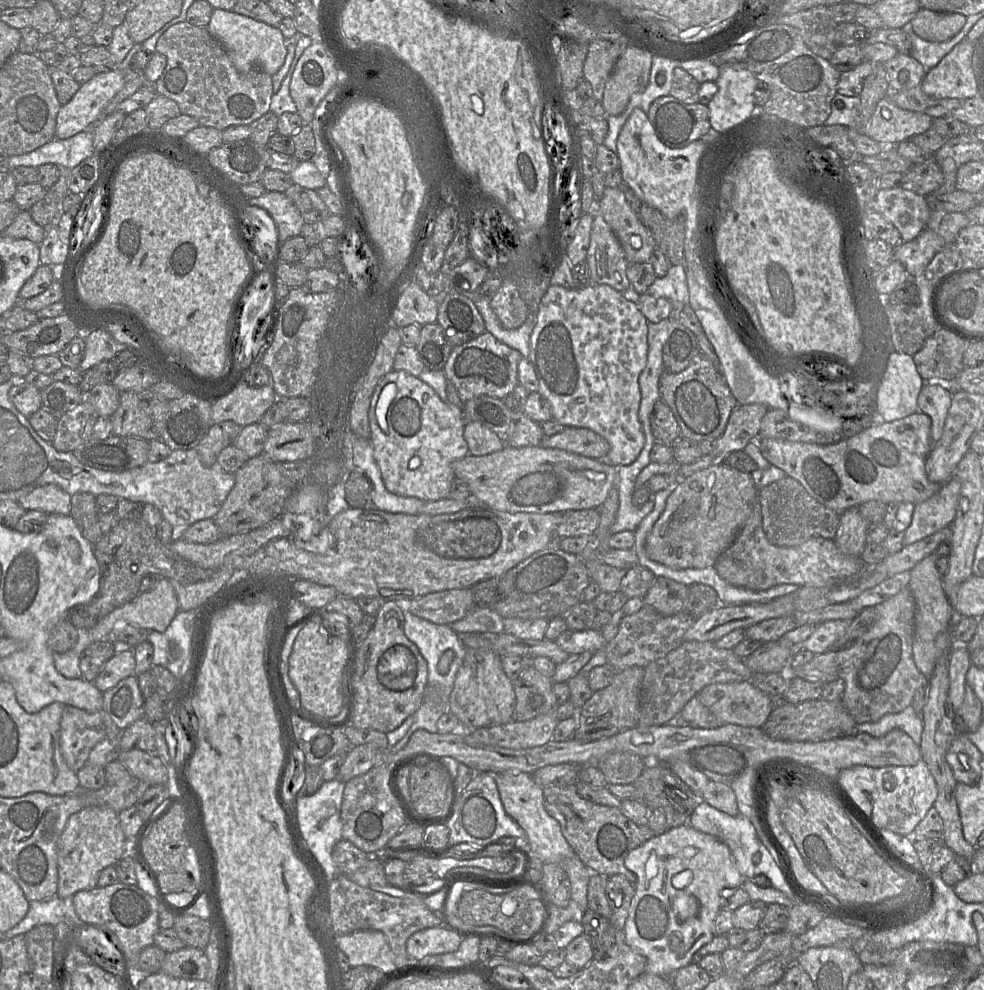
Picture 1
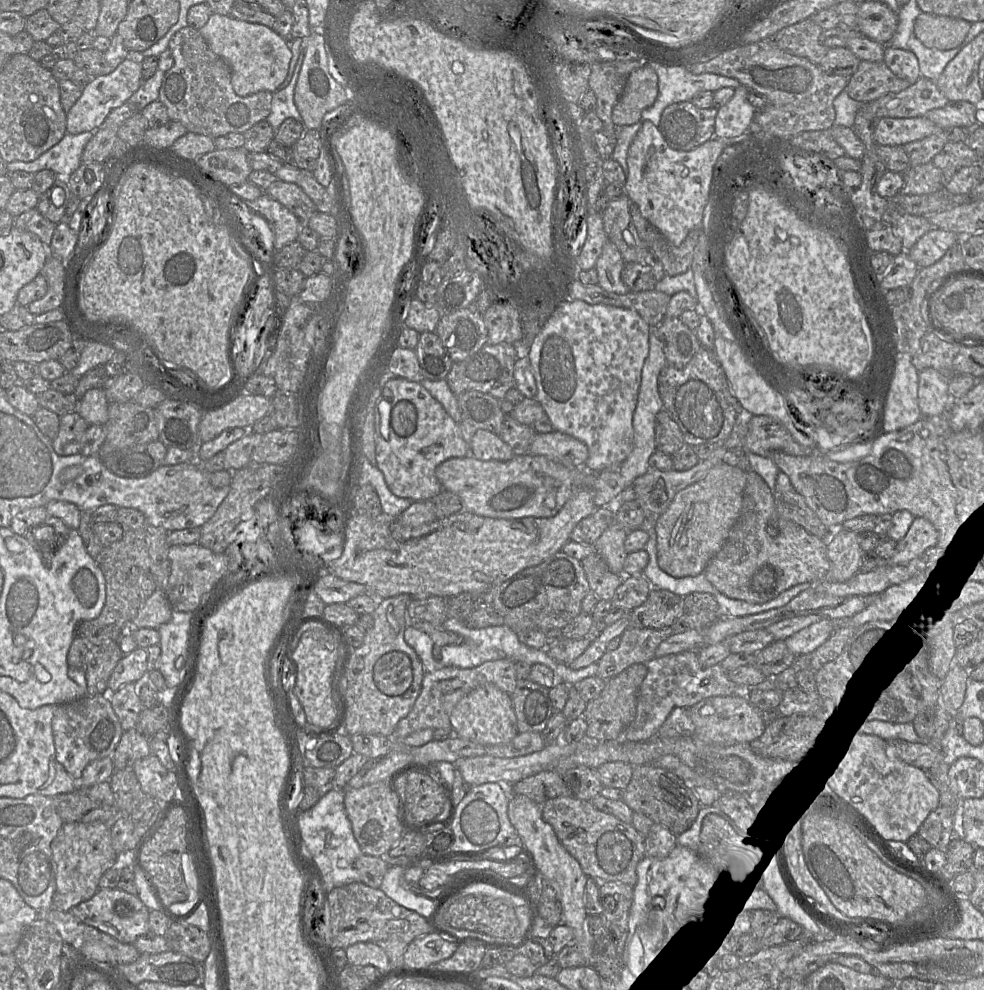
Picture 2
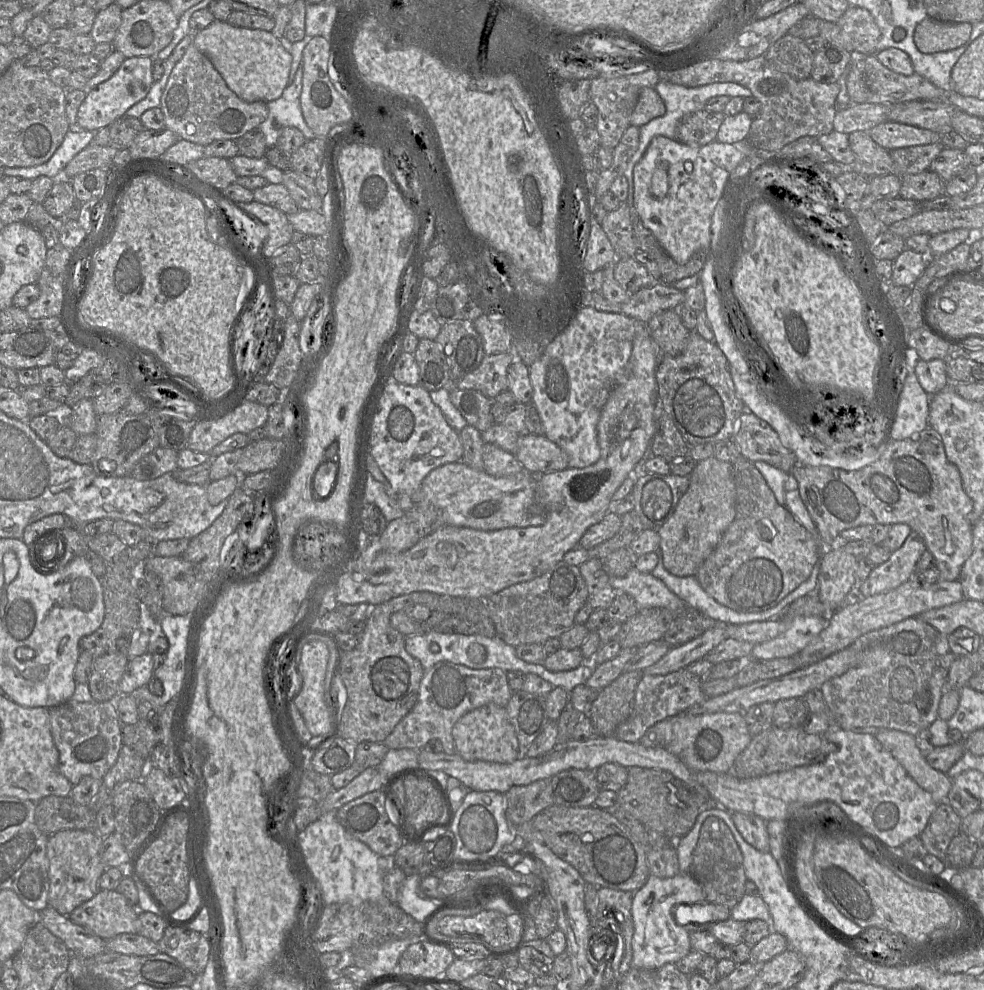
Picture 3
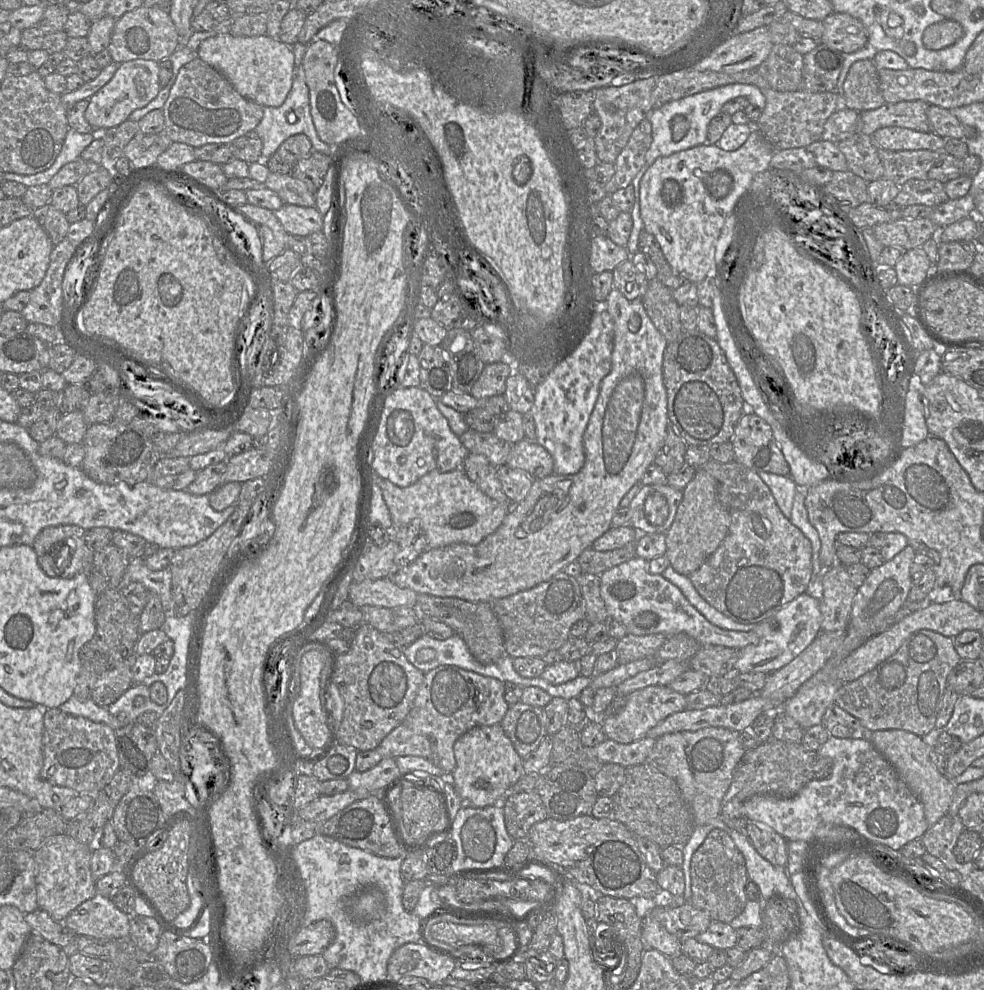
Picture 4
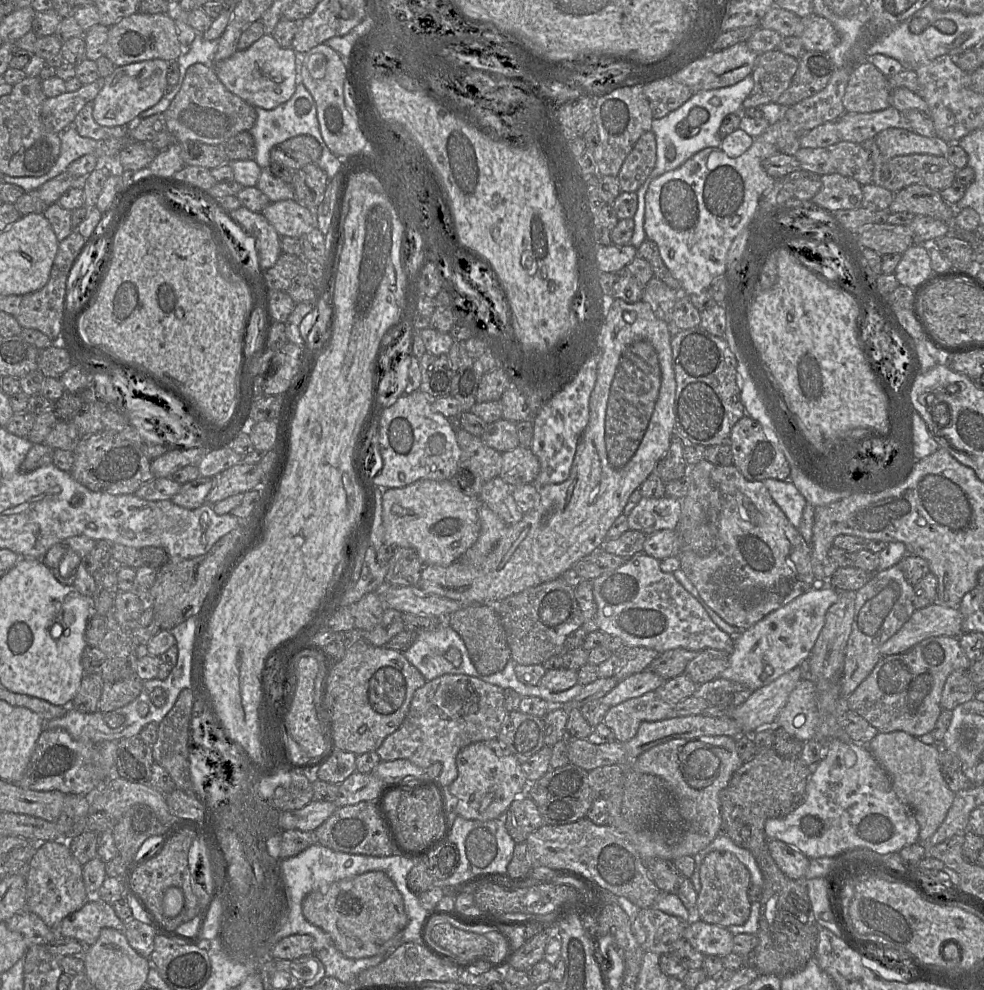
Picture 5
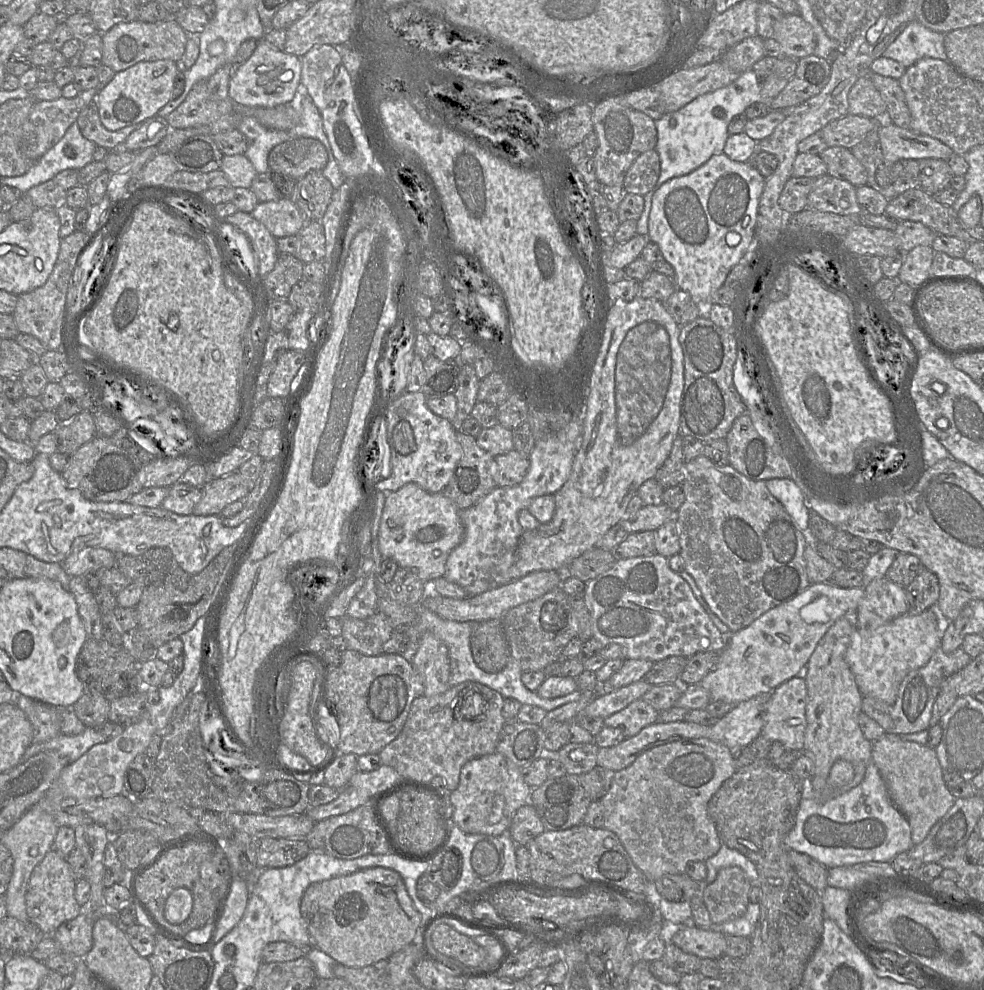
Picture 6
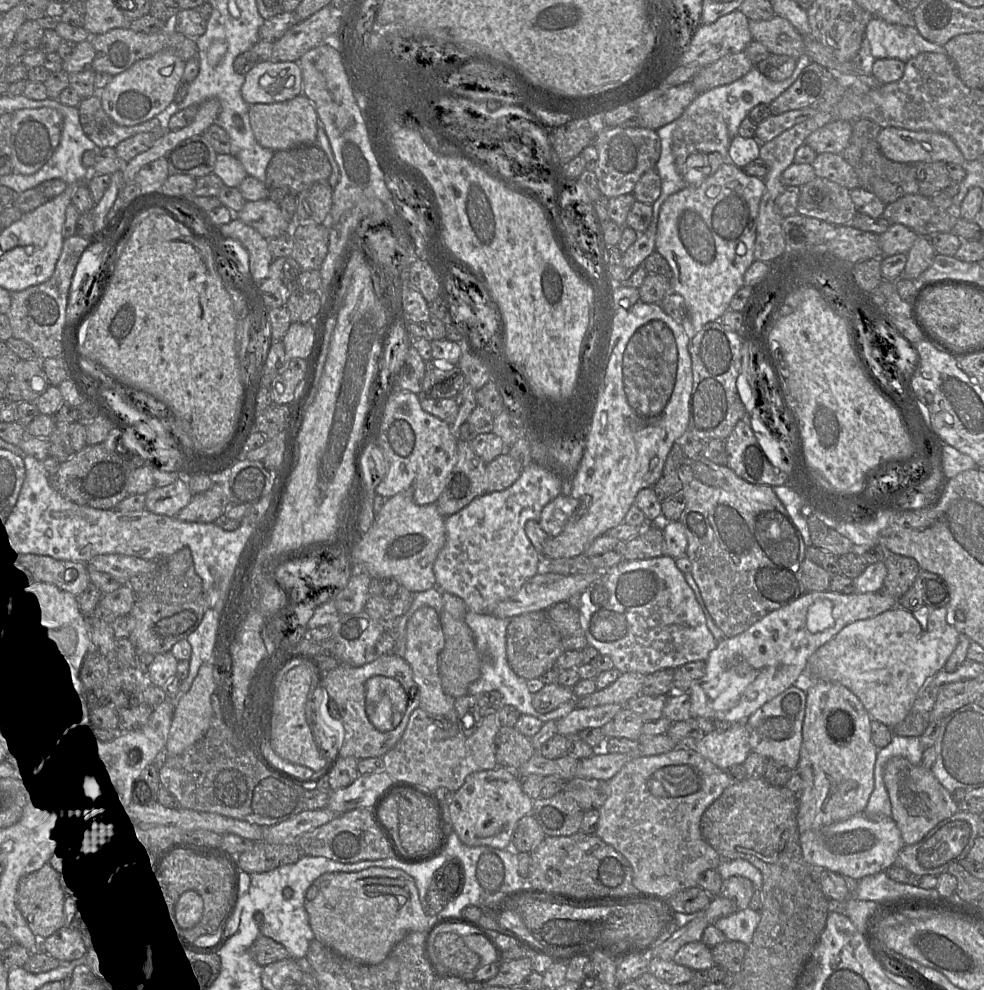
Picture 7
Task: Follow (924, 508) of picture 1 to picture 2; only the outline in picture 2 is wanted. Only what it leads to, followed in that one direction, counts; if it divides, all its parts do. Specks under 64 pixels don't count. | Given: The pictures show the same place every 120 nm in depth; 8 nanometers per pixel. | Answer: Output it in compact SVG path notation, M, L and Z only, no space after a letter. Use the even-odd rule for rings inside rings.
M915 517L905 537L897 543L892 557L884 562L906 565L920 558L928 547L936 543L939 543L939 537L933 524L925 518Z

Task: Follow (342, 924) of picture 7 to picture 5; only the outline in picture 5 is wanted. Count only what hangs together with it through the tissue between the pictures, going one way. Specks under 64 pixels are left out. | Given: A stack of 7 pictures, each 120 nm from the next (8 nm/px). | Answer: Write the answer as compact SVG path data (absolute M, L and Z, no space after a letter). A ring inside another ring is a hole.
M370 871L324 889L308 894L302 901L302 913L311 924L321 928L332 939L336 948L347 958L361 959L375 955L388 955L398 945L398 934L408 924L402 895L394 882L382 871Z

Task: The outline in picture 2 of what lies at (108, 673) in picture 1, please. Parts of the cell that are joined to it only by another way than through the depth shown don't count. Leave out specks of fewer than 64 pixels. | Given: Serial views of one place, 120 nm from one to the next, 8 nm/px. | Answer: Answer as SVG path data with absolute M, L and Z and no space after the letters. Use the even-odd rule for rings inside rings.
M137 647L124 655L112 671L107 683L107 694L112 694L127 683L135 683L147 670L147 649Z

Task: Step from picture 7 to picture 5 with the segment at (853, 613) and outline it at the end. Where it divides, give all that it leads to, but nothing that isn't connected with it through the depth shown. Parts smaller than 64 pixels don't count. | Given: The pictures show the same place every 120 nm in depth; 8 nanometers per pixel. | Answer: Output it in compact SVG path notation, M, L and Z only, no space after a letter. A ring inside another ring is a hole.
M817 581L814 588L778 608L734 637L728 667L720 677L738 682L755 691L776 680L808 659L824 626L827 610L838 600L838 591L828 581Z

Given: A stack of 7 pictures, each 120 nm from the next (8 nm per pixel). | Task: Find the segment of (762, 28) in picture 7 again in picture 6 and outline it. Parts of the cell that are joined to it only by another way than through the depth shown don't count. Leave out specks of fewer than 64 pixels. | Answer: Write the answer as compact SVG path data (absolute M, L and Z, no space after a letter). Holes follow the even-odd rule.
M799 13L785 14L775 24L772 38L781 45L788 57L796 60L814 54L817 45L813 28Z

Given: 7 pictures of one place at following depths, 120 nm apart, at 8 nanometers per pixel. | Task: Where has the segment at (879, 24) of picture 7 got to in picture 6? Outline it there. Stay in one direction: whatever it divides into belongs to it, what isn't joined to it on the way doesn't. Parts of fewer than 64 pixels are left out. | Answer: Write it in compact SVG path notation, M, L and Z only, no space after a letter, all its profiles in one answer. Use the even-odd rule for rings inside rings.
M913 20L885 48L882 56L899 62L905 68L925 57L947 61L944 39L944 34L930 30Z

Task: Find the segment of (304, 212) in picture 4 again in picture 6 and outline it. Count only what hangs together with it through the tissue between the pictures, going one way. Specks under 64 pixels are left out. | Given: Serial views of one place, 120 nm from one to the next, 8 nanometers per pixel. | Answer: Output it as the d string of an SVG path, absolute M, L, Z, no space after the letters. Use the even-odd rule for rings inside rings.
M290 198L259 202L250 214L276 239L297 235L306 225L306 218Z

